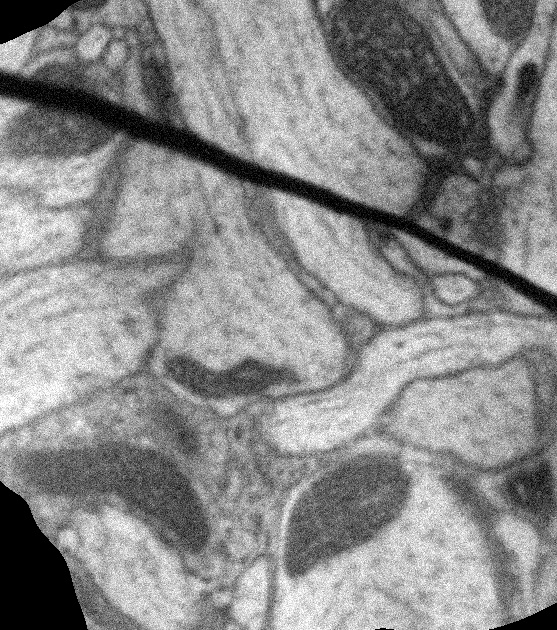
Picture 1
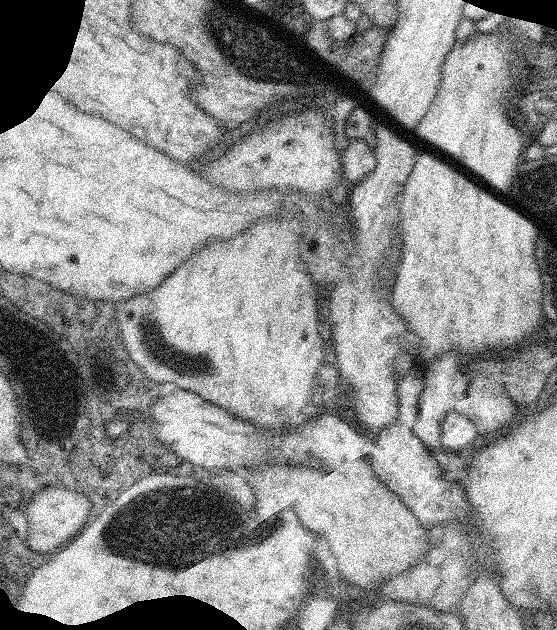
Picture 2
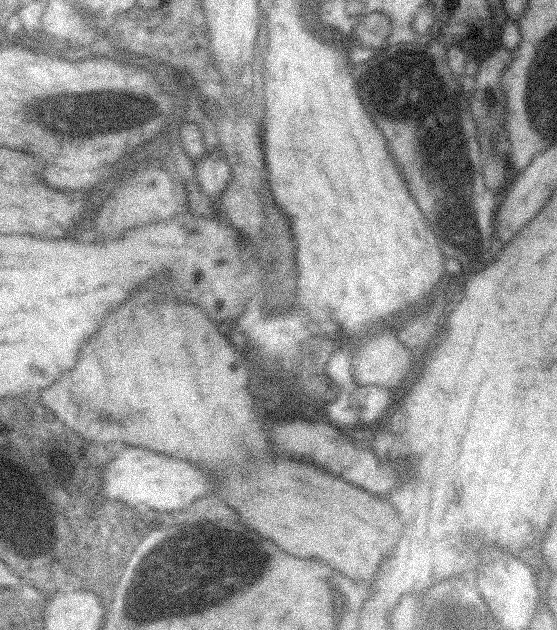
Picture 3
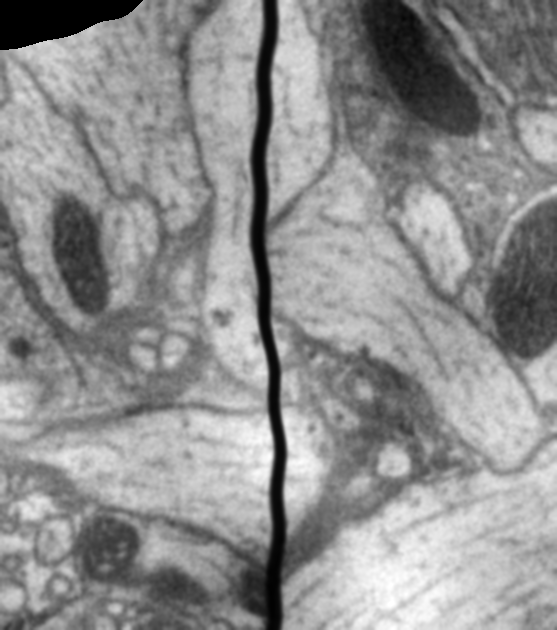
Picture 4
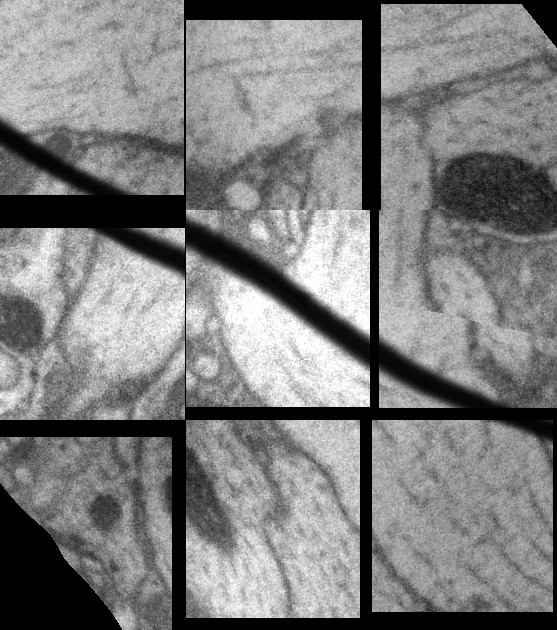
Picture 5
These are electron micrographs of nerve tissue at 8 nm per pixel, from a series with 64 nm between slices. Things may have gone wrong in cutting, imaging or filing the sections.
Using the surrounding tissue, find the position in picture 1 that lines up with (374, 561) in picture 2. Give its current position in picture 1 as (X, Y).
(502, 426)

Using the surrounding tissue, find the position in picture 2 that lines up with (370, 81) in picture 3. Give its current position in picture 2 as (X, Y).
(525, 178)

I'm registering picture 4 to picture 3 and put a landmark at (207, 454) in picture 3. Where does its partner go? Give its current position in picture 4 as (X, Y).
(418, 312)

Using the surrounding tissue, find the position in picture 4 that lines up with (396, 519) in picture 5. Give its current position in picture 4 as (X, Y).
(227, 134)

